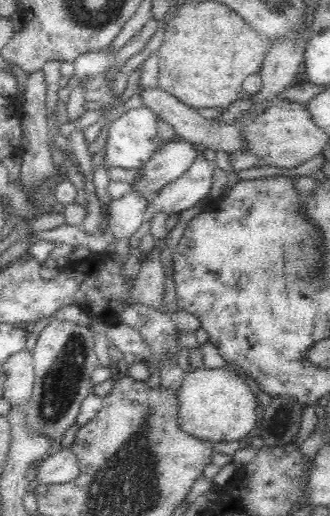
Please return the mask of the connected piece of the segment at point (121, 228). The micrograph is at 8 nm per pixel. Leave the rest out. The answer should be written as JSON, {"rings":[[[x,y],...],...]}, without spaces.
{"rings":[[[132,188],[121,198],[112,199],[107,212],[109,234],[113,234],[116,240],[133,236],[144,221],[144,212],[149,201],[145,194],[139,194]]]}

